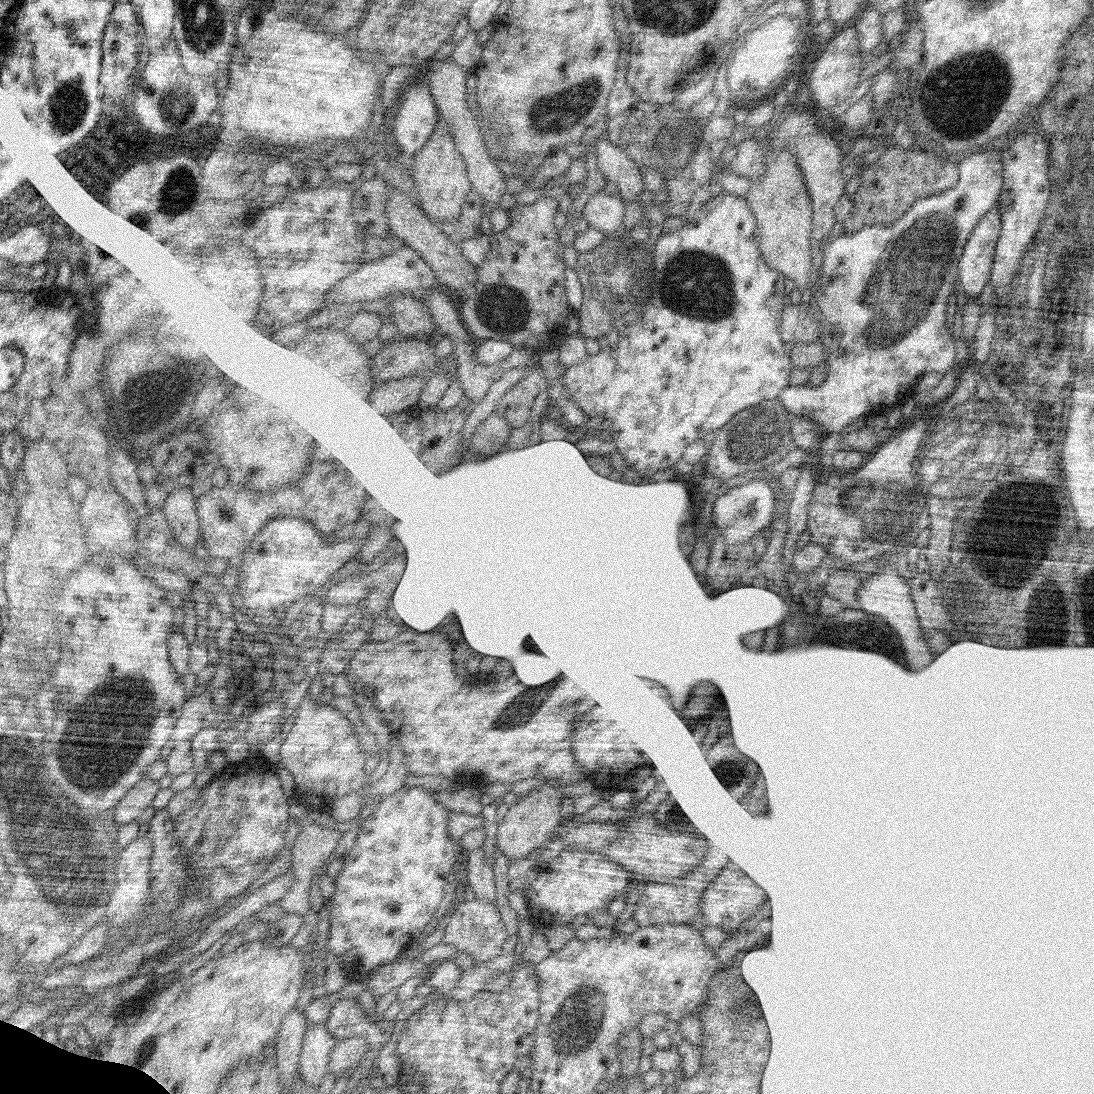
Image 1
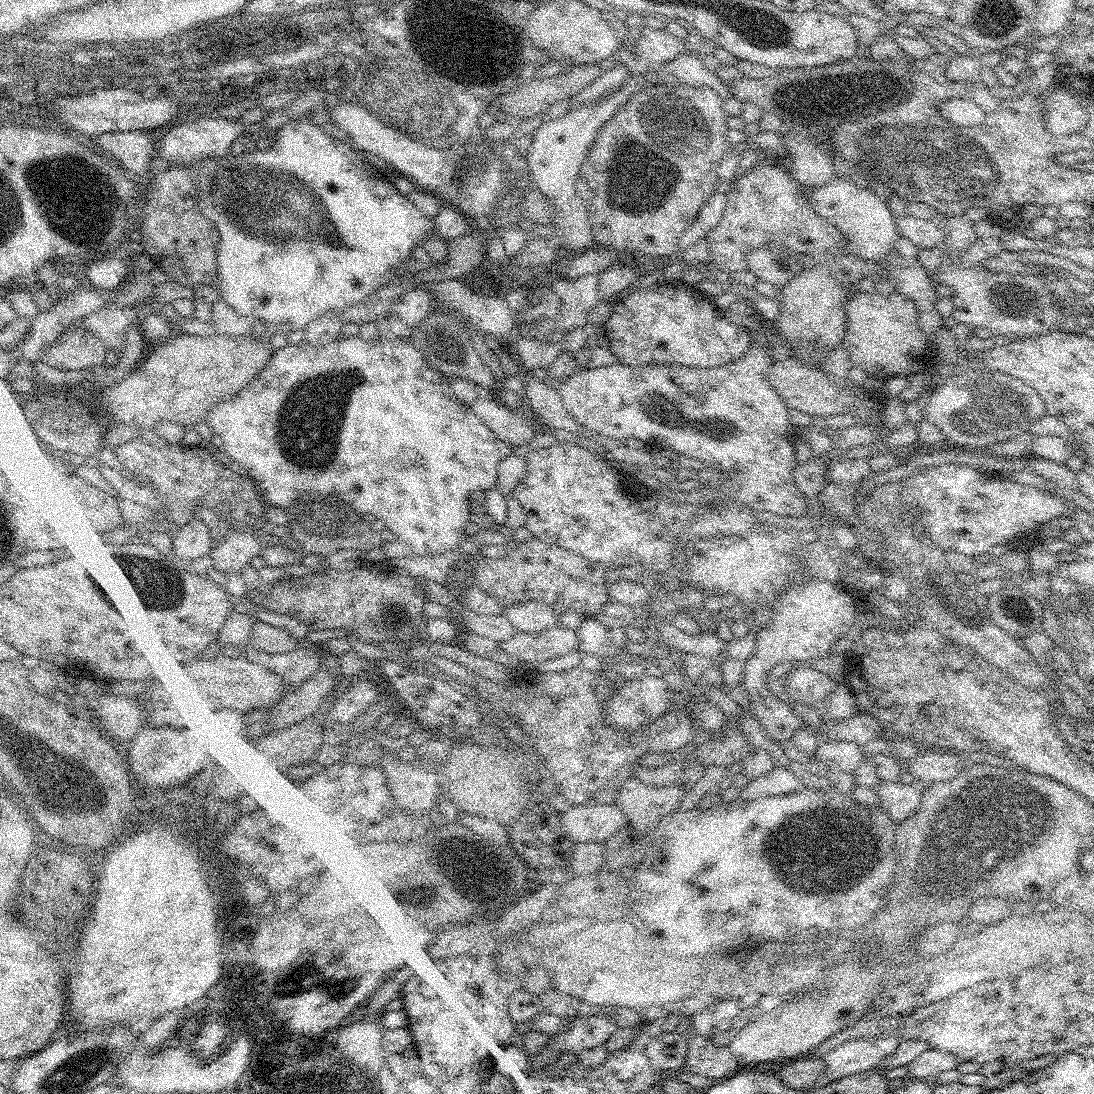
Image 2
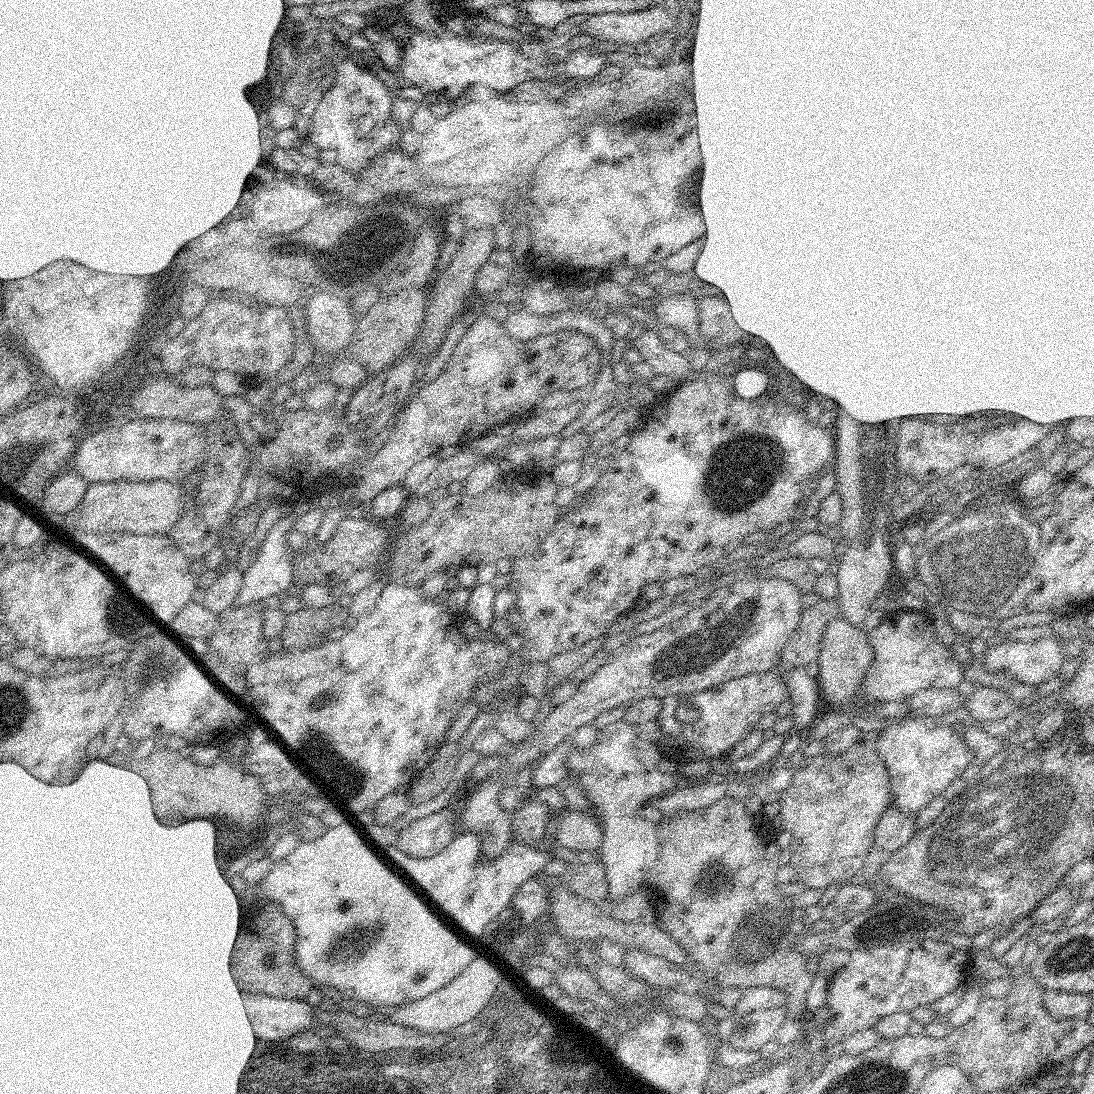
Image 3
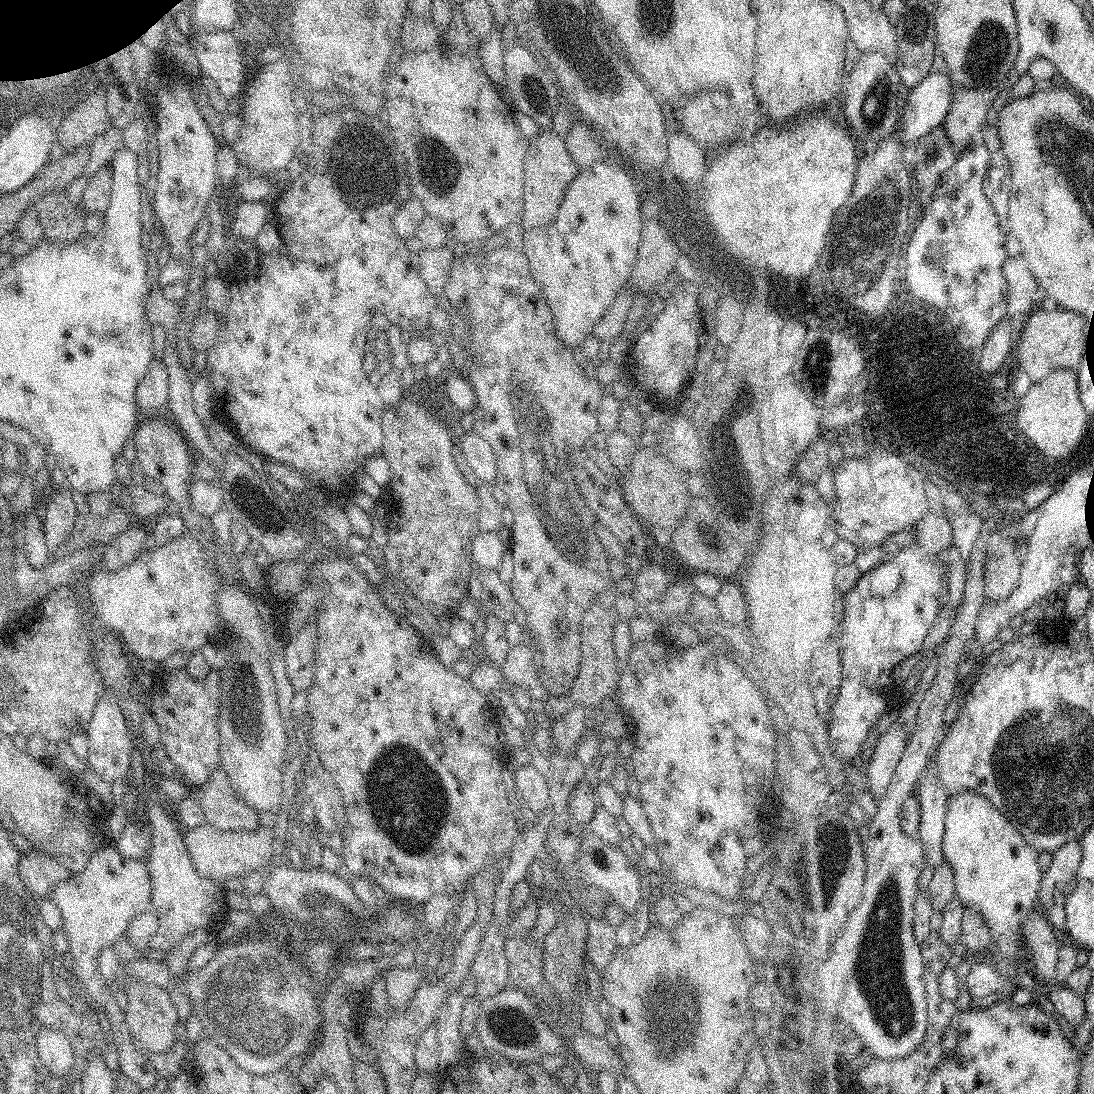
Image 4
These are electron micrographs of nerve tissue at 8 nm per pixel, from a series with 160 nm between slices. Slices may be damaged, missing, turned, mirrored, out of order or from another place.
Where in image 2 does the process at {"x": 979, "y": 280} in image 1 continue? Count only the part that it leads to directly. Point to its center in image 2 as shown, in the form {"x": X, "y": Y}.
{"x": 186, "y": 144}

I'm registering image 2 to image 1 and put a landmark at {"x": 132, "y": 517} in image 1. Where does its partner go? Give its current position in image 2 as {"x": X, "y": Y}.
{"x": 609, "y": 874}

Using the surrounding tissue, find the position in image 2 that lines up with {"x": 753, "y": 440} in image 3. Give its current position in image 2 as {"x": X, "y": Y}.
{"x": 802, "y": 576}

